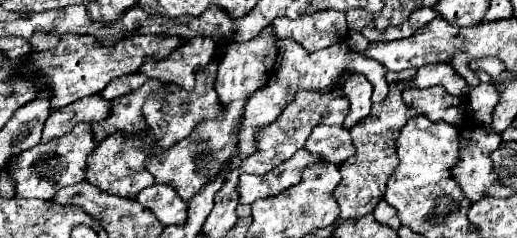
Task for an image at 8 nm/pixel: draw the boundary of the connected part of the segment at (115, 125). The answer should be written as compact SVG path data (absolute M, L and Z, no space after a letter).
M149 79L137 91L131 91L129 95L115 99L113 101L113 115L109 115L109 119L105 119L105 123L93 123L91 125L95 141L99 143L107 135L111 135L113 131L127 131L127 133L143 131L145 125L141 119L141 103L145 101L145 95L149 95L149 91L155 91L157 87L161 87L161 81Z

